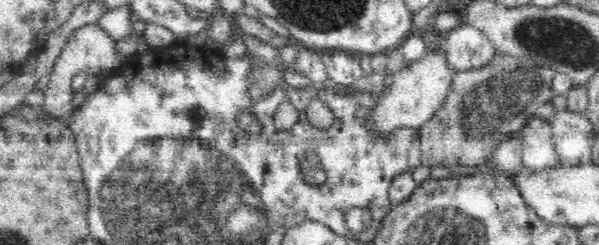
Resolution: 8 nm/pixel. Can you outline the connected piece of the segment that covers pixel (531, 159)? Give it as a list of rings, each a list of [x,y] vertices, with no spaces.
[[[537,117],[529,119],[521,130],[520,136],[523,140],[522,164],[524,167],[532,172],[539,172],[560,166],[561,161],[552,142],[552,129],[547,121]]]

